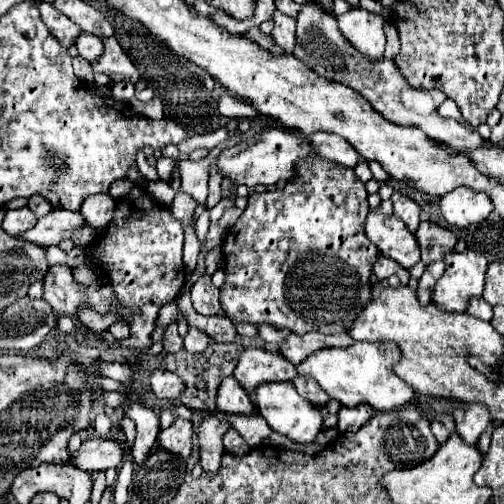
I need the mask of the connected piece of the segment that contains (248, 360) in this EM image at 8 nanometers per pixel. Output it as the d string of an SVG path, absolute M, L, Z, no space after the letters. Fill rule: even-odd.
M249 347L239 357L235 379L251 393L257 385L267 381L291 381L295 379L295 365L287 361L277 351L265 351L259 347Z

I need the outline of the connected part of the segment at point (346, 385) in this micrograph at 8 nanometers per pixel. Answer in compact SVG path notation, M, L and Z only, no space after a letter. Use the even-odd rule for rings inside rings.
M355 341L349 347L327 347L309 355L303 363L297 365L299 377L311 377L319 387L331 397L337 399L343 407L355 407L357 403L367 403L377 411L397 411L415 397L415 391L393 373L395 361L401 357L395 343L367 343Z

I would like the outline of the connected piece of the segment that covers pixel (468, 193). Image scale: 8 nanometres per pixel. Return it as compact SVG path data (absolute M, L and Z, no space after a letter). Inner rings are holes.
M457 187L455 191L441 197L441 215L449 225L467 227L481 223L493 211L489 195L471 191L469 187Z

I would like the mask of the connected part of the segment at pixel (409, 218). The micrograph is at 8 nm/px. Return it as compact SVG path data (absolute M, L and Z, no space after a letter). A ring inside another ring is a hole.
M399 191L393 193L391 201L393 201L393 213L395 213L395 217L399 217L399 219L407 225L409 231L415 231L415 229L419 227L419 223L421 223L421 221L419 221L421 207L419 207L413 199L405 197L405 195L399 193Z

